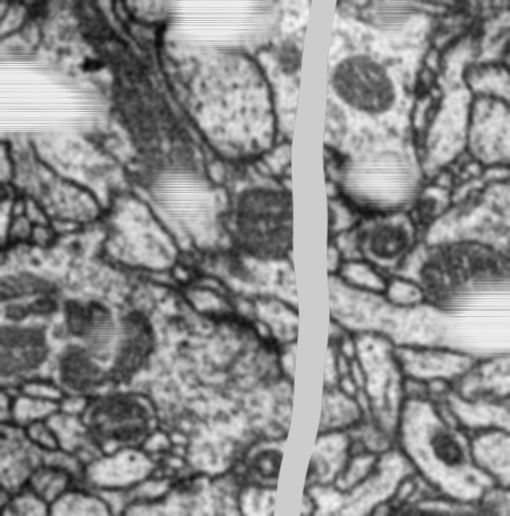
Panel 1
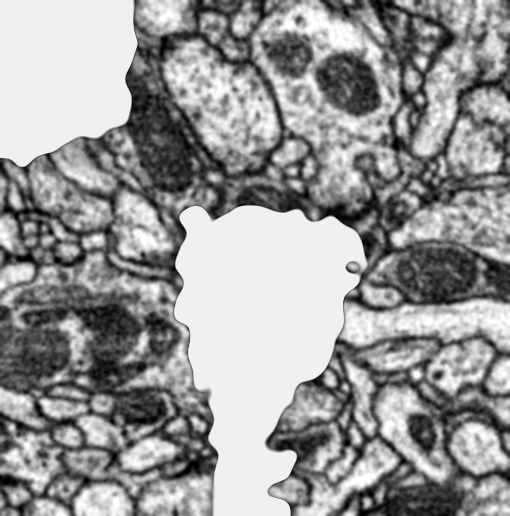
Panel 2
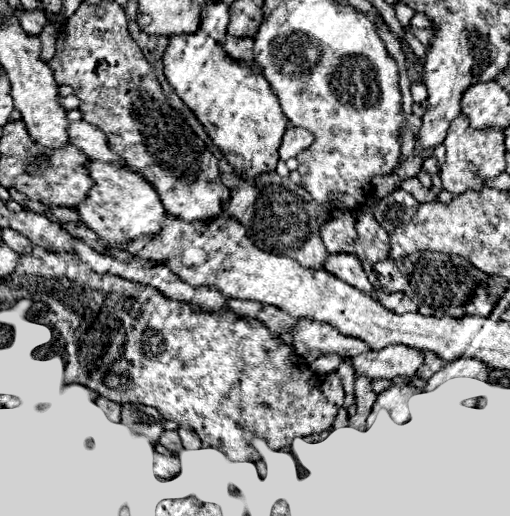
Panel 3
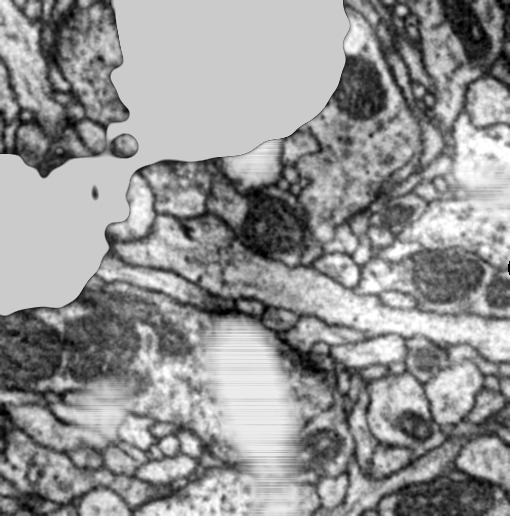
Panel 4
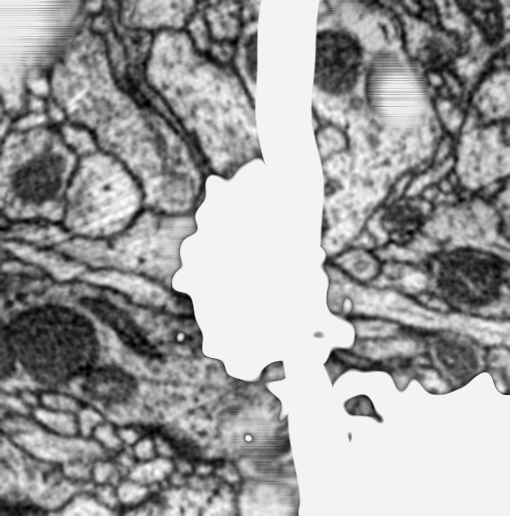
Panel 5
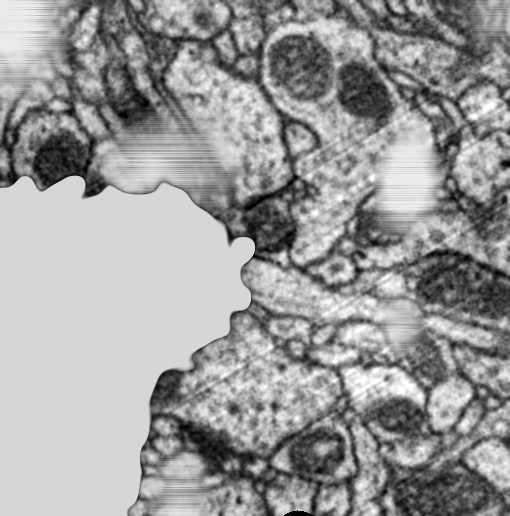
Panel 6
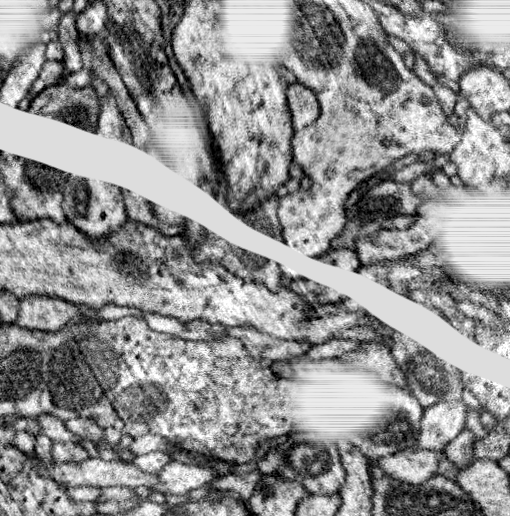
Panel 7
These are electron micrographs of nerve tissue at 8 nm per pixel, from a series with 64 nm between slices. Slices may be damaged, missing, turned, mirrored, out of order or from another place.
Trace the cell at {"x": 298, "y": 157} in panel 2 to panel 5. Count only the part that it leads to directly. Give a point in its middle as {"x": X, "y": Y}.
{"x": 329, "y": 140}

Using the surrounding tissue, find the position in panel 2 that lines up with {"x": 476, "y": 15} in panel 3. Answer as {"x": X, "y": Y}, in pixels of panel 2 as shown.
{"x": 475, "y": 24}

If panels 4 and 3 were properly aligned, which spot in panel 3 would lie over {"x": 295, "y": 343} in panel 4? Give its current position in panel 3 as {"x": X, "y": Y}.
{"x": 304, "y": 353}

